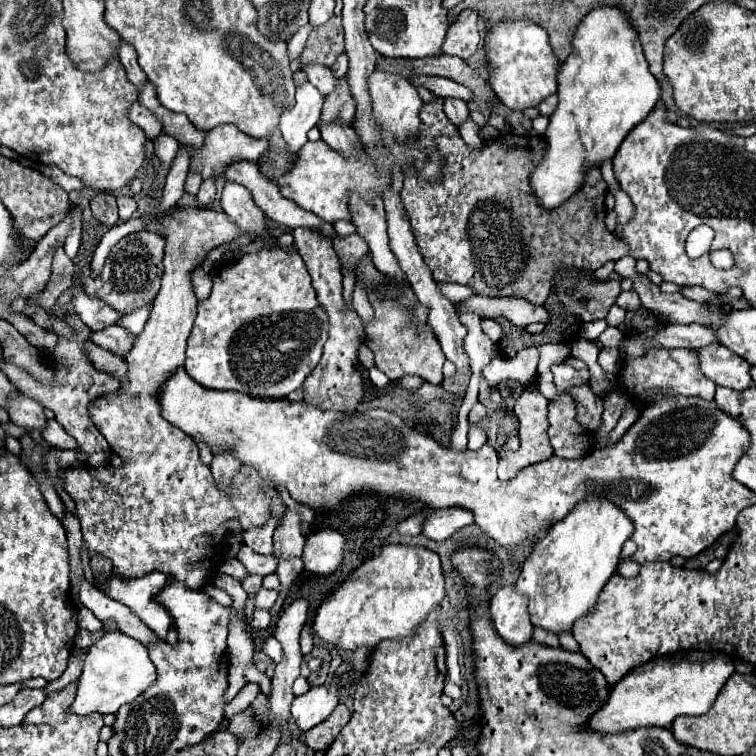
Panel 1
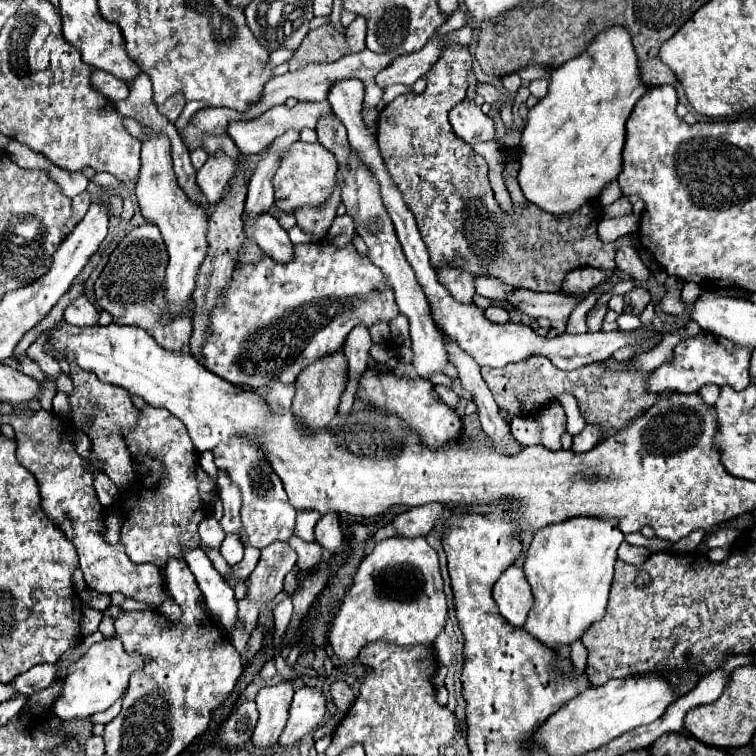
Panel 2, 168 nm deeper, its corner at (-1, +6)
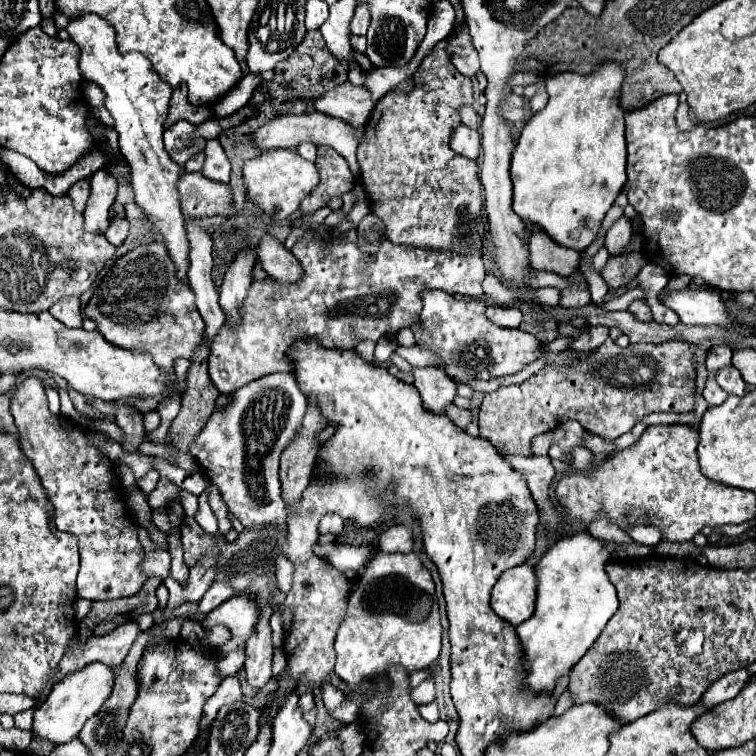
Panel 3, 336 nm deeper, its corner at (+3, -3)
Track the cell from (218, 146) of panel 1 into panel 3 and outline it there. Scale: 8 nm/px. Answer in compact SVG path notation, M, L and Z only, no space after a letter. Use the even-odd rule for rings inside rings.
M304 112L304 114L282 114L272 118L268 124L260 126L254 134L254 144L266 152L266 150L274 150L274 148L296 148L302 142L312 142L316 146L332 146L340 156L344 156L352 168L352 172L358 176L358 162L356 162L356 148L358 148L358 140L356 134L352 130L352 126L340 118L332 118L328 114L320 114L320 112Z

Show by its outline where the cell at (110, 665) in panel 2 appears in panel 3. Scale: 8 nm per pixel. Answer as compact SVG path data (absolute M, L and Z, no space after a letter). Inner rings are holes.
M96 662L88 664L84 670L78 670L74 674L68 674L64 682L56 684L52 694L34 710L34 724L32 732L38 740L46 740L52 744L66 744L72 738L78 736L84 722L100 710L100 706L106 702L108 694L112 692L112 668Z

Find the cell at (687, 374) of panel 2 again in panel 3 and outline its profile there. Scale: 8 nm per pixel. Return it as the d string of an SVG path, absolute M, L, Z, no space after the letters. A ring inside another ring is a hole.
M734 366L722 368L722 370L716 374L716 382L718 382L718 386L720 386L726 394L736 394L736 396L744 396L744 394L746 394L746 384L744 384L740 372L738 372Z

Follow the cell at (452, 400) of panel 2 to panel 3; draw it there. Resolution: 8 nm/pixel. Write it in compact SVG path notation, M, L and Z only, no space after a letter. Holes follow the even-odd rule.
M448 406L448 410L446 410L446 416L458 426L458 428L466 428L470 422L472 422L472 412L470 410L462 410L462 408L458 408L458 406Z

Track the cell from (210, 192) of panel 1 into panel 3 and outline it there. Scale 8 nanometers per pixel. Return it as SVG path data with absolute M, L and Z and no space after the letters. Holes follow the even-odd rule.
M208 140L204 154L206 154L206 162L204 162L202 174L216 182L228 182L230 180L230 162L228 162L220 142Z

